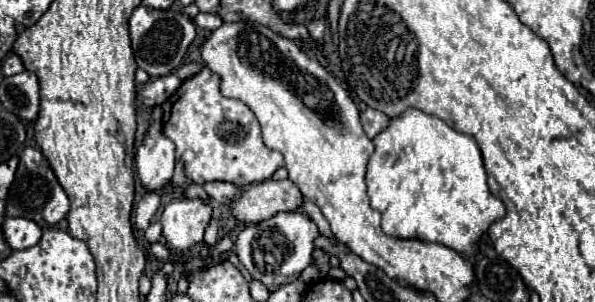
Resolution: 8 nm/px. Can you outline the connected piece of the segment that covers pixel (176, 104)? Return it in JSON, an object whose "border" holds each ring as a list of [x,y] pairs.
{"border":[[[206,66],[196,76],[184,80],[182,86],[162,104],[162,110],[164,110],[162,134],[176,144],[176,160],[184,166],[184,176],[194,184],[222,180],[222,182],[232,182],[236,186],[250,186],[272,178],[272,174],[284,164],[280,152],[264,146],[260,124],[254,112],[240,100],[224,98],[220,94],[218,74],[210,72],[210,68]]]}

